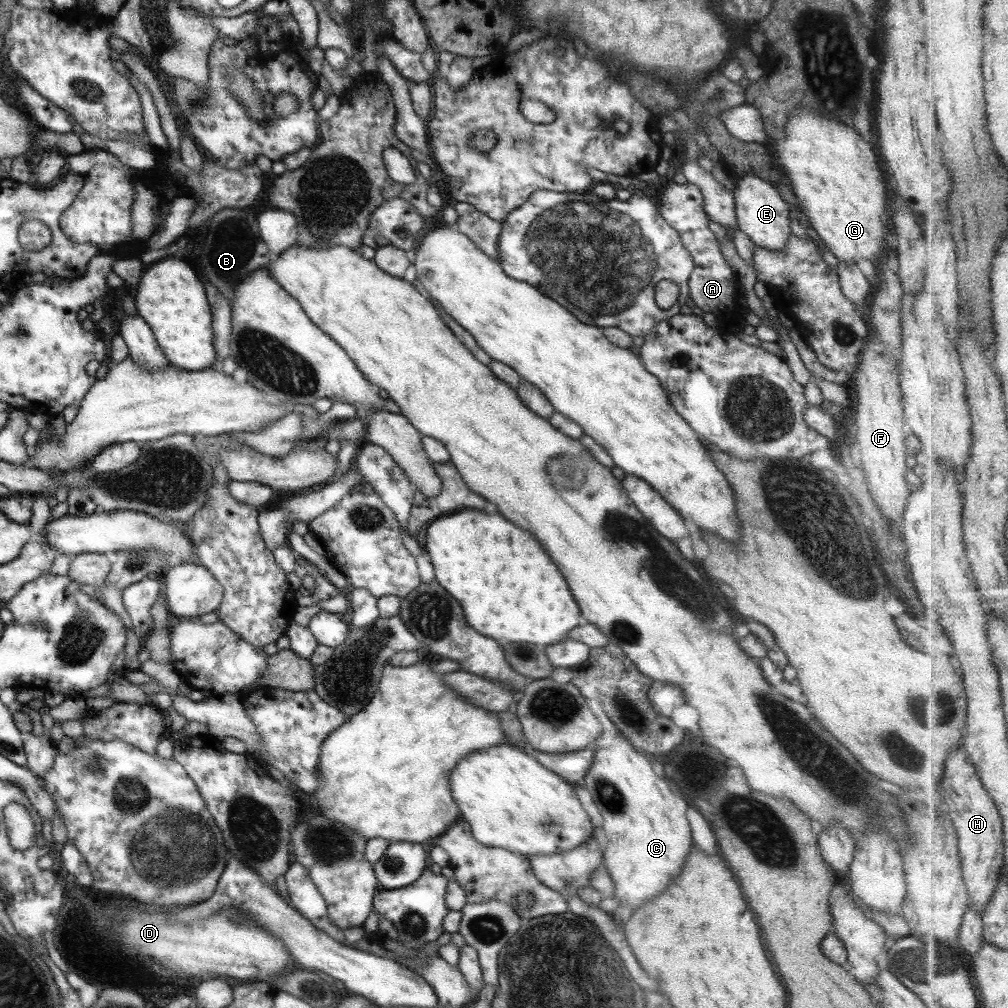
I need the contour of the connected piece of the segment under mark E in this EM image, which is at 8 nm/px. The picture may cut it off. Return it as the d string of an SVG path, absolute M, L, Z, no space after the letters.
M741 173L739 180L733 183L731 193L735 201L737 228L742 230L754 245L769 250L781 250L791 234L789 220L793 215L788 210L788 204L780 198L776 187L757 178L753 173Z

